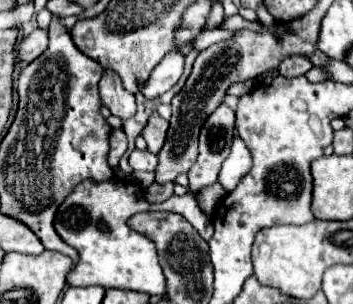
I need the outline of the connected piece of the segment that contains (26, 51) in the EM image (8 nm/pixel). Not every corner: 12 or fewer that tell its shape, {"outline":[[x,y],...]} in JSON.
{"outline":[[36,28],[20,44],[20,58],[34,62],[48,46],[48,32]]}

